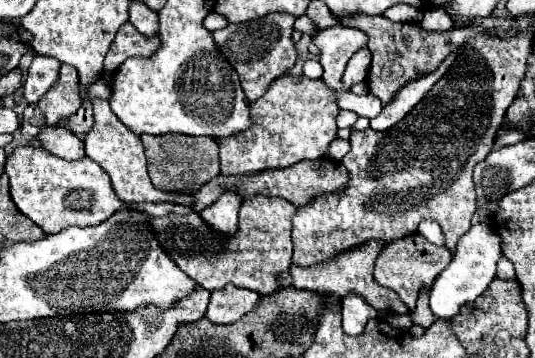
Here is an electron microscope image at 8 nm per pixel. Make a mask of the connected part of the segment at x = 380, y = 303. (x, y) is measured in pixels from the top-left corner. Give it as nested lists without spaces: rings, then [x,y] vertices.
[[[372,240],[372,242],[366,242],[360,248],[346,250],[346,254],[340,254],[340,258],[332,258],[332,260],[322,262],[322,264],[314,264],[314,266],[308,266],[308,268],[290,266],[290,274],[292,274],[292,280],[294,280],[292,286],[294,288],[312,290],[312,292],[318,292],[318,294],[336,294],[340,298],[344,298],[350,292],[354,292],[354,294],[360,294],[362,298],[366,298],[366,302],[372,304],[376,310],[386,310],[386,312],[394,312],[394,314],[406,314],[408,308],[400,298],[396,298],[398,294],[392,292],[390,288],[378,286],[378,282],[372,278],[374,260],[378,258],[382,248],[384,248],[384,242]]]

